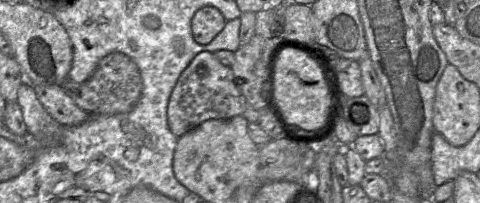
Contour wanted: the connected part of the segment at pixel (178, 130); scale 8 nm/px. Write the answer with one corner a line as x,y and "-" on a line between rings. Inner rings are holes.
201,52
180,75
169,99
167,120
170,131
179,139
186,132
211,119
242,116
256,123
259,111
246,102
236,83
231,67
221,64
210,52

